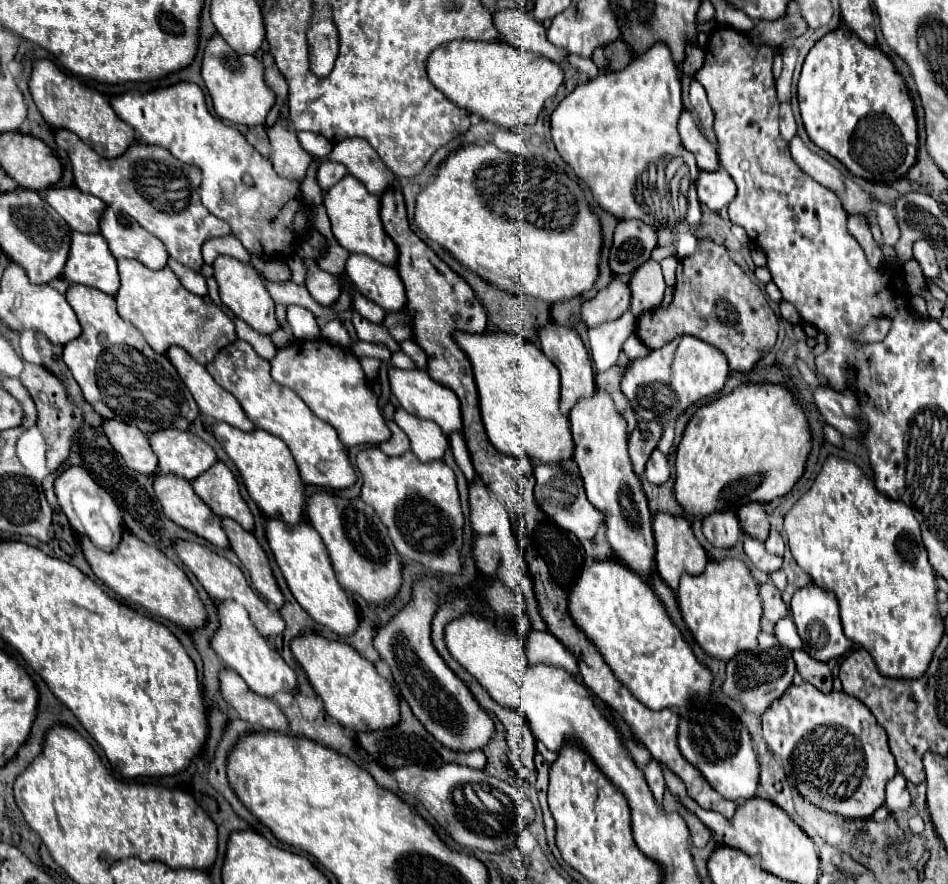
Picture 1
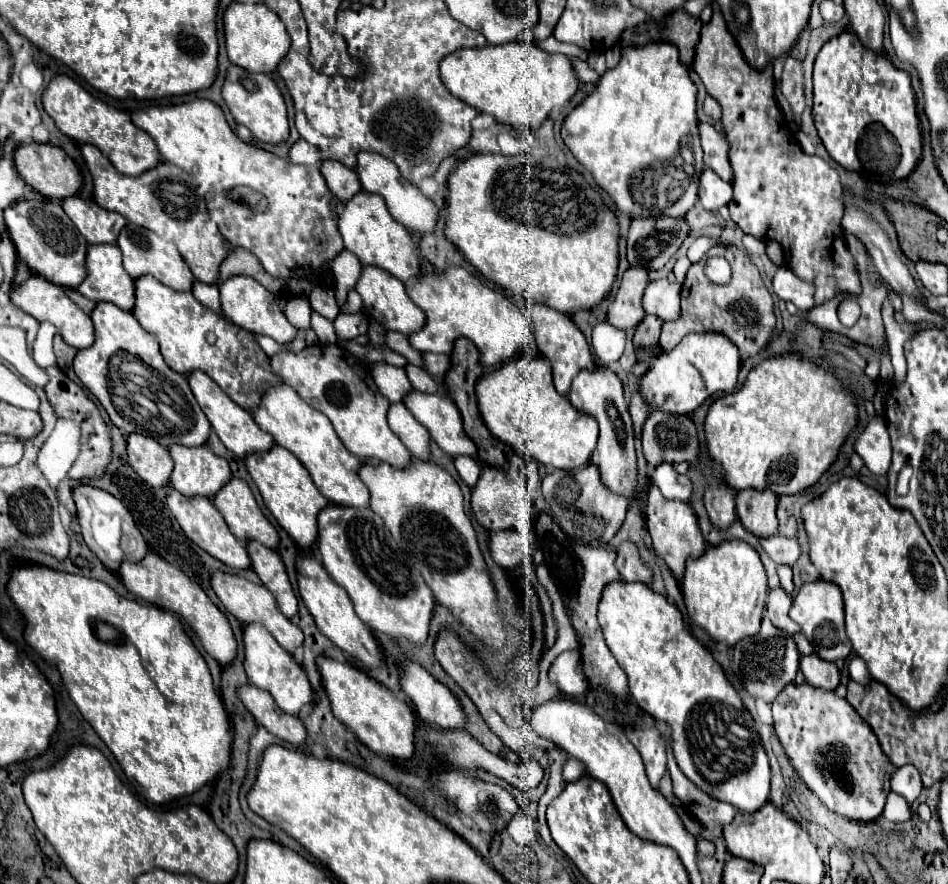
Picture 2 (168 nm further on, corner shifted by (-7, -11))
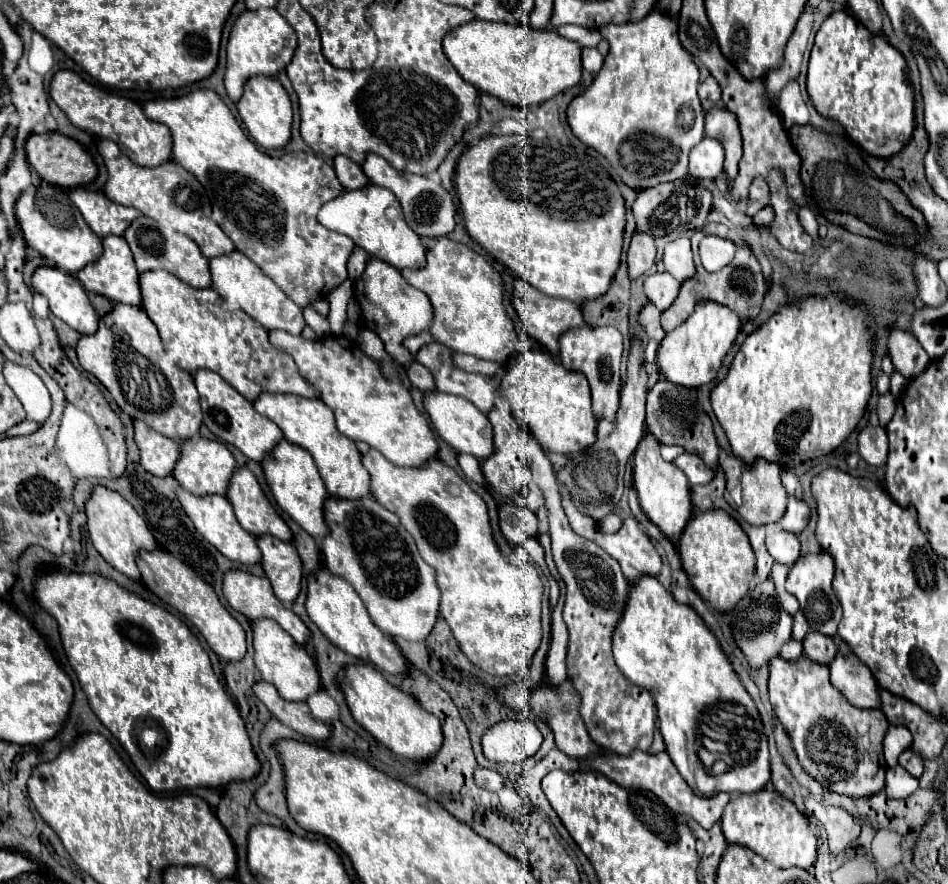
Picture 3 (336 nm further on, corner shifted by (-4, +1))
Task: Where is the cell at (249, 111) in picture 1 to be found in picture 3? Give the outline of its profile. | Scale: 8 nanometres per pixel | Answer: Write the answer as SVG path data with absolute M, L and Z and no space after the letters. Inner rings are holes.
M252 77L246 87L242 99L236 103L238 113L248 127L252 139L264 149L284 149L292 137L292 103L286 89L278 79Z

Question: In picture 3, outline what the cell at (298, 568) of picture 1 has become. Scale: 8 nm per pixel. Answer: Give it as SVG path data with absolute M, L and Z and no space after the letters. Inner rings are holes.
M318 569L316 577L308 577L308 599L306 599L306 611L310 615L310 619L318 625L318 629L324 633L324 637L334 643L336 647L340 647L342 651L360 657L360 659L368 659L372 661L378 669L390 673L390 675L404 675L408 671L408 663L402 655L402 651L398 649L398 645L392 641L392 637L384 635L370 619L362 599L356 595L356 591L352 591L352 587L332 575L326 569Z

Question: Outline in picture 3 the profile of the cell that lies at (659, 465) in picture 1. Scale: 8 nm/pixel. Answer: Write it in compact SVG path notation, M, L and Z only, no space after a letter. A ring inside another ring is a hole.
M682 453L676 457L676 467L684 471L684 475L688 477L690 485L706 485L714 479L716 469L714 467L706 467L706 463L692 453Z

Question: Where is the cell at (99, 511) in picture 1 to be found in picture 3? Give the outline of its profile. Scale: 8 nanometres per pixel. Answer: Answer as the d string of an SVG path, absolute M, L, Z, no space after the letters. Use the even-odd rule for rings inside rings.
M94 487L94 493L90 497L90 501L86 503L86 517L88 517L88 531L90 531L90 539L96 547L96 551L120 573L124 573L126 577L130 577L132 581L140 581L140 571L136 567L136 557L138 551L148 549L148 551L156 551L158 543L156 539L152 539L152 533L148 529L148 525L144 523L144 519L136 513L136 509L116 491L110 491L106 487Z

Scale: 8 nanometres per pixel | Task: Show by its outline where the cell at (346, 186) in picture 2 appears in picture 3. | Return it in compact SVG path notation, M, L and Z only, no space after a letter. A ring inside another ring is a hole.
M344 155L334 159L334 171L346 189L360 189L368 185L368 177L364 175L362 167Z

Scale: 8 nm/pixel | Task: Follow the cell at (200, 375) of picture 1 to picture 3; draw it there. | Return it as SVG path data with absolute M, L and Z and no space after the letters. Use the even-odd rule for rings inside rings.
M198 371L194 375L194 383L200 393L204 425L218 439L238 447L248 459L260 463L272 451L272 447L276 447L278 441L284 439L284 433L280 431L280 427L276 423L272 423L270 419L260 417L254 411L252 403L248 399L244 399L238 391L232 391L232 387L228 387L228 383L224 383L224 379L220 379L220 375L216 375L212 371Z

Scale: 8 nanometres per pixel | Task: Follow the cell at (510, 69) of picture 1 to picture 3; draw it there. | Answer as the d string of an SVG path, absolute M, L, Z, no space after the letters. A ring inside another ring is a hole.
M474 19L444 37L444 53L456 71L478 91L490 93L512 105L540 105L582 79L582 47L560 37L554 29L532 29L528 25L488 23Z

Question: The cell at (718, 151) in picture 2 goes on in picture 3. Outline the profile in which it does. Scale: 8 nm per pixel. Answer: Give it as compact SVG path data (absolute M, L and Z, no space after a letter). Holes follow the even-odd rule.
M710 109L706 113L706 133L720 139L724 145L724 173L732 181L738 175L738 163L742 157L742 137L738 119L728 109Z

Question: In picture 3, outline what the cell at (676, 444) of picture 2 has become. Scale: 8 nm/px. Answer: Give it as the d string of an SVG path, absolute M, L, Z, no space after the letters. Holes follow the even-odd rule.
M660 379L652 389L648 389L646 399L646 429L648 433L664 443L664 437L668 445L682 445L688 453L696 453L704 459L706 465L716 467L718 465L718 443L712 429L710 417L704 413L702 405L696 399L694 389L676 387L674 383L668 383L666 379Z

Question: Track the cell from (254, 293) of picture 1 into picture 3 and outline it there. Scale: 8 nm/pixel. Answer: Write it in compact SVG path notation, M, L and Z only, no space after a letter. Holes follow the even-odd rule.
M232 251L224 257L214 257L210 259L210 271L212 271L212 287L232 303L238 303L252 319L256 319L260 325L264 325L268 331L272 329L282 329L292 335L300 335L304 329L304 317L302 309L288 299L288 295L256 265L252 263L246 255L240 251Z

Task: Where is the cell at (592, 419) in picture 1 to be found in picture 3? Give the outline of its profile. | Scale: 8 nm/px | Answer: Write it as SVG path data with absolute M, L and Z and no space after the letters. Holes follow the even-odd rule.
M582 325L568 329L560 335L560 361L566 369L580 371L586 375L592 393L592 409L594 415L614 419L618 409L618 393L620 393L620 361L622 361L622 335L612 325Z

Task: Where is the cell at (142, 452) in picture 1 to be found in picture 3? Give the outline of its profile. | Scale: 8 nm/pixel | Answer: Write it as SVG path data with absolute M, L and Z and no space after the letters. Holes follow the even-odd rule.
M138 419L134 421L134 437L140 449L142 467L156 477L170 475L180 455L178 441L168 439L158 431L152 431L152 427Z

